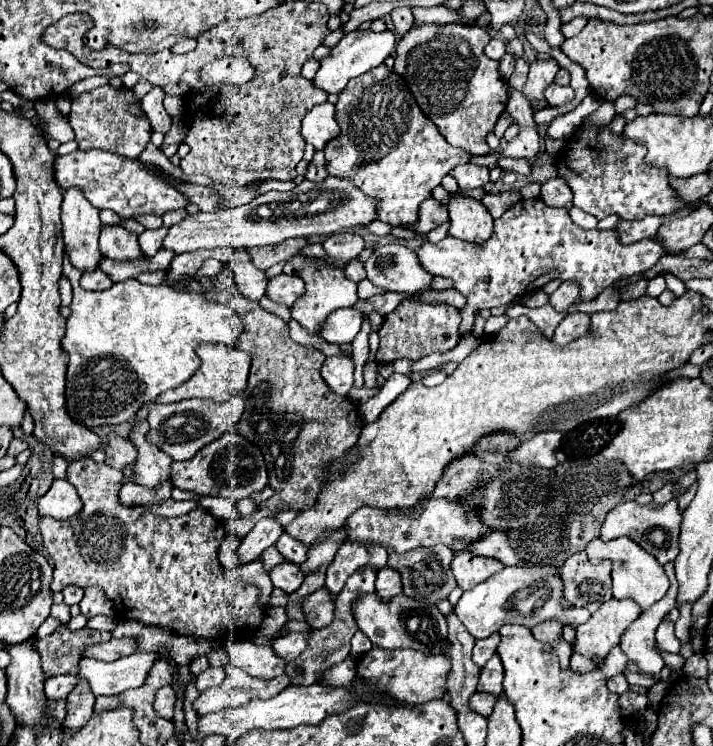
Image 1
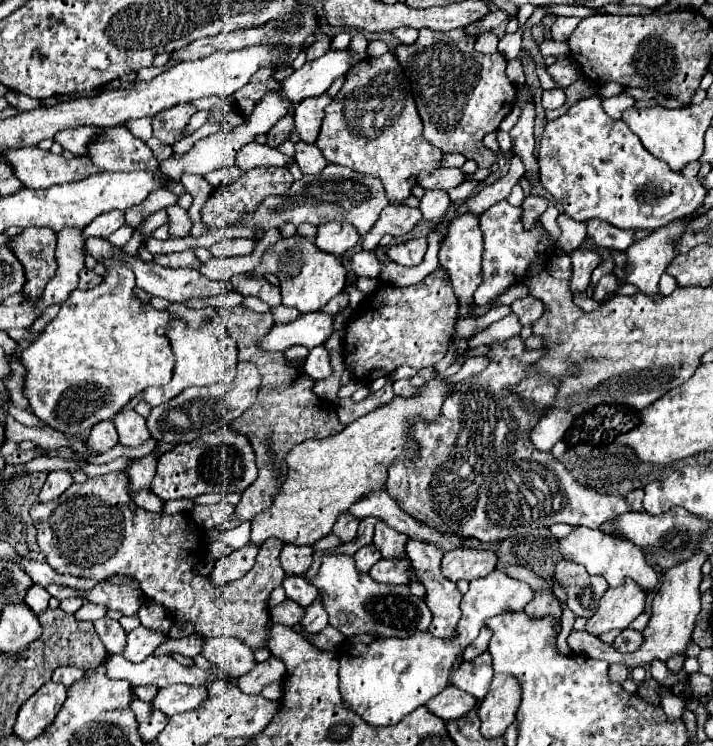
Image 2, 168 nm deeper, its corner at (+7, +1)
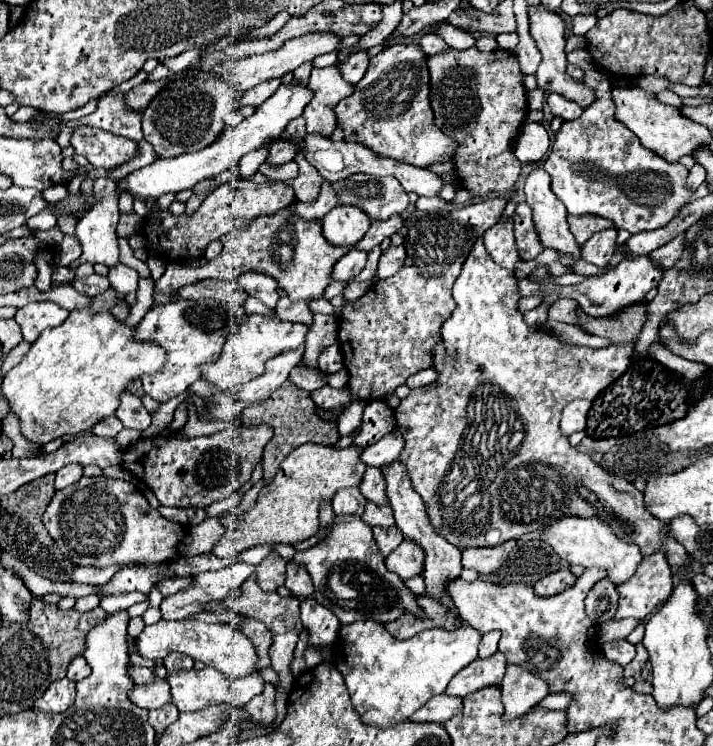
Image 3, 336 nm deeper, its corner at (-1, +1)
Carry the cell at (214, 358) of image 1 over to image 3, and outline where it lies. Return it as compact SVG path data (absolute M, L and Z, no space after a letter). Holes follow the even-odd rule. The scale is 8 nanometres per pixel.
M214 299L154 305L138 323L136 335L144 341L156 341L158 345L166 347L168 363L158 375L146 375L146 379L142 379L144 391L160 403L184 393L196 379L202 377L200 367L204 363L216 363L220 359L228 335L238 331L244 319L246 313L240 305L230 305Z

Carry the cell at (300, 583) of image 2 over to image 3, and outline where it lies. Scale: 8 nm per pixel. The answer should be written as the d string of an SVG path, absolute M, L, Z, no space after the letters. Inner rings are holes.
M314 597L302 599L302 623L310 631L308 645L320 645L320 647L330 647L338 635L340 623L338 617L322 607Z

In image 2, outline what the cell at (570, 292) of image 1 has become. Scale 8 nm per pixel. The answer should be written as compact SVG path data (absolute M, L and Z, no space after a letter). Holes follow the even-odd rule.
M576 249L576 251L570 253L570 259L572 259L570 287L572 287L572 291L586 293L586 287L590 283L590 275L600 265L598 263L598 253L596 251L580 251L580 249Z

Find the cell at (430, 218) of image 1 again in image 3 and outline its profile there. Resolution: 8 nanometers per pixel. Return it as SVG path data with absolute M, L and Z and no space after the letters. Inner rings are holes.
M392 215L390 219L386 221L378 221L378 223L372 223L368 233L362 237L362 241L356 245L360 251L372 251L374 247L378 247L384 239L388 239L390 235L398 233L402 227L406 225L406 219L402 215Z

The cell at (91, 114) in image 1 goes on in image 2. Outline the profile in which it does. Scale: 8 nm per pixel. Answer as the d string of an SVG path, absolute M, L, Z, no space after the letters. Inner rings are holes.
M74 127L74 129L62 129L58 135L54 135L54 141L62 145L62 149L72 151L74 155L86 155L86 145L90 139L98 133L100 127Z

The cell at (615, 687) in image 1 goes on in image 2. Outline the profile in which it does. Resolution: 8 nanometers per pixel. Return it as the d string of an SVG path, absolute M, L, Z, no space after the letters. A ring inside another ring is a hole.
M624 663L610 665L610 679L616 683L624 683L628 679L628 673L630 673L630 669Z

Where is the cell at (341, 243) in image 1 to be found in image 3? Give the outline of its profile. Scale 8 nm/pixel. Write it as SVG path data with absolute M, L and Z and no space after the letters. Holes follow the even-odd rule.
M334 207L322 217L322 235L332 245L356 245L370 229L370 219L356 207Z

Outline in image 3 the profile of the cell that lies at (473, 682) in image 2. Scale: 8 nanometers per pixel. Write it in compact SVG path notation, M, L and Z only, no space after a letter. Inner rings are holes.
M498 651L488 659L474 659L460 669L446 687L448 695L466 697L484 687L498 687L506 671L506 657Z

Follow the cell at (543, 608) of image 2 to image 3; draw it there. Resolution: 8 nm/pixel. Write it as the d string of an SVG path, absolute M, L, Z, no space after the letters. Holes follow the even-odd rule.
M560 569L560 571L550 573L544 579L540 579L534 585L534 593L538 597L550 597L550 595L558 595L558 593L570 589L574 583L576 583L576 577L568 569Z

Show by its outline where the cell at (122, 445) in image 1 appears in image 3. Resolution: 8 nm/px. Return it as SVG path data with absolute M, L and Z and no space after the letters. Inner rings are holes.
M114 415L102 419L102 423L96 423L94 429L92 429L94 435L98 435L98 437L106 437L106 439L116 437L120 431L122 431L122 423L120 423L120 419L114 417Z

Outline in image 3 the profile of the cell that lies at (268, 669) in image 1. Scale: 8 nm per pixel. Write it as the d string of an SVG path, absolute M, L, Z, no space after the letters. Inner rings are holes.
M158 621L154 625L146 625L144 631L138 635L138 653L144 659L158 659L166 657L172 651L180 651L190 655L196 661L202 661L208 667L214 667L222 671L224 675L232 677L246 677L256 671L258 665L258 653L252 641L236 629L232 623L218 623L208 625L200 621Z

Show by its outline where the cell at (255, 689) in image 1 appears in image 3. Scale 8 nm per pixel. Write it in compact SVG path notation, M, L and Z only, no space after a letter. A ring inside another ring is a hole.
M156 679L154 683L148 685L136 685L134 695L130 699L134 699L138 707L162 709L164 705L172 703L172 693L170 693L170 685L164 679Z

